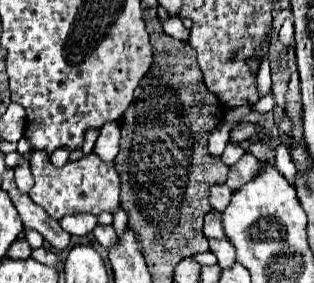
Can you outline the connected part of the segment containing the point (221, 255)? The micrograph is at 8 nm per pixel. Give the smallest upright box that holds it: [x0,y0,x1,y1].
[210,239,236,267]

